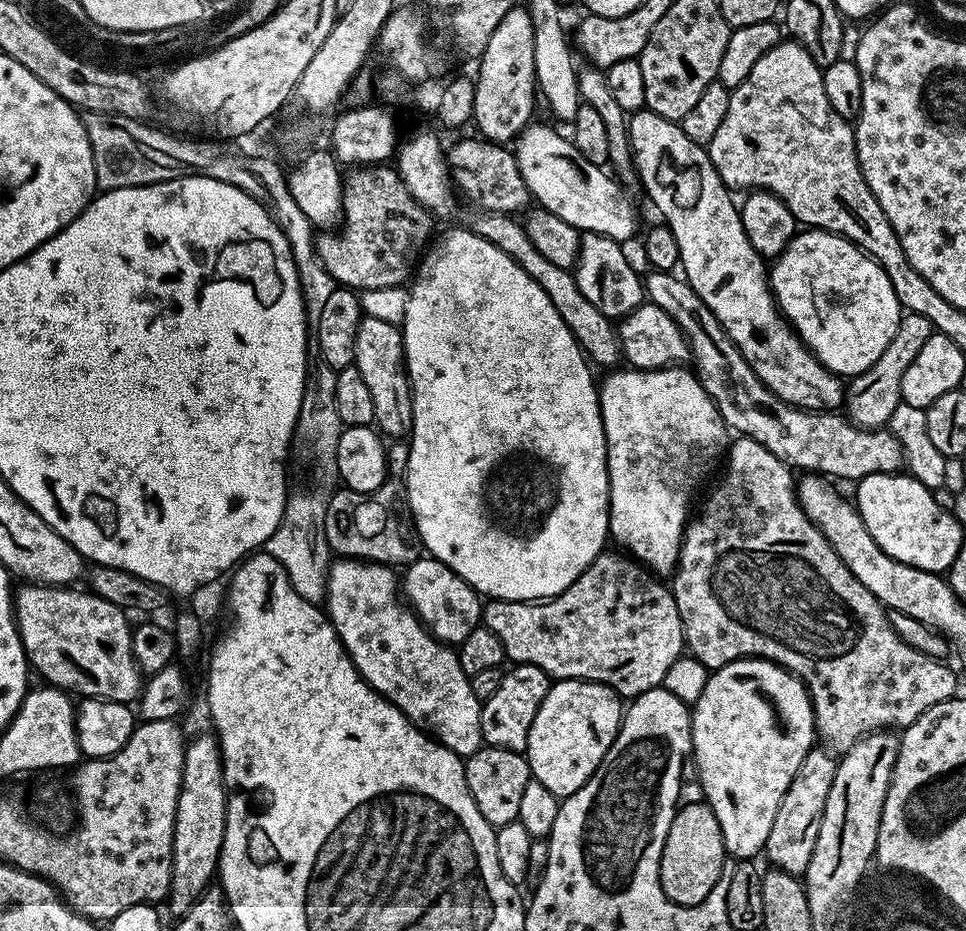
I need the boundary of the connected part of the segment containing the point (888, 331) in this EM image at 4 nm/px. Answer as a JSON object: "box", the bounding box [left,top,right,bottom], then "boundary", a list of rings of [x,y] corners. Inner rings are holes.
{"box":[770,230,902,378],"boundary":[[[804,230],[788,243],[781,256],[775,257],[773,264],[776,265],[771,265],[770,283],[776,306],[825,368],[841,378],[851,378],[862,375],[878,362],[882,350],[890,346],[890,338],[898,330],[902,309],[890,278],[867,252],[861,252],[835,232]]]}

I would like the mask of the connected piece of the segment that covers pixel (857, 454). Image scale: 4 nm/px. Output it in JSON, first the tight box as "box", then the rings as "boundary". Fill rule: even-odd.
{"box":[642,270,905,482],"boundary":[[[655,270],[647,274],[649,276],[645,275],[642,280],[647,303],[666,310],[666,314],[670,314],[670,318],[674,318],[676,325],[684,332],[684,337],[688,339],[690,360],[691,363],[696,363],[694,371],[700,377],[700,384],[706,390],[708,397],[716,404],[720,417],[733,433],[749,436],[754,442],[766,446],[770,454],[777,456],[782,463],[793,470],[804,468],[800,470],[808,474],[823,474],[828,478],[837,476],[840,480],[855,482],[870,474],[899,473],[905,467],[904,447],[900,445],[898,438],[894,438],[892,432],[884,428],[857,428],[851,420],[832,410],[810,412],[802,408],[794,408],[790,404],[783,404],[754,374],[754,370],[748,365],[746,358],[742,358],[742,354],[718,322],[718,318],[714,318],[710,306],[706,306],[706,302],[702,302],[698,294],[694,294],[694,290],[683,275],[675,271]]]}

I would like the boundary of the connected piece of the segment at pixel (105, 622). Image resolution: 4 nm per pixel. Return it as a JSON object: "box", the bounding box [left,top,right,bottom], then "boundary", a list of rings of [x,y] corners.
{"box":[15,582,142,704],"boundary":[[[27,582],[21,583],[15,589],[16,629],[20,632],[20,641],[31,671],[35,675],[37,672],[44,679],[41,681],[47,682],[51,687],[62,688],[65,692],[80,698],[116,700],[120,704],[135,701],[142,687],[142,673],[132,657],[133,625],[128,624],[129,617],[123,608],[106,602],[101,596],[88,590],[75,592],[76,590],[72,586]]]}

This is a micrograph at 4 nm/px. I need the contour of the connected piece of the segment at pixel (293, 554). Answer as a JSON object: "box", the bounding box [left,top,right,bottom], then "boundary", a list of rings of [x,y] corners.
{"box":[266,496,330,606],"boundary":[[[304,496],[301,500],[293,499],[289,507],[284,510],[284,517],[278,526],[278,530],[274,530],[274,534],[270,534],[266,551],[270,553],[278,562],[282,562],[282,570],[286,570],[286,578],[290,578],[290,586],[294,586],[294,590],[298,590],[298,594],[302,594],[302,598],[306,598],[306,602],[317,606],[325,603],[328,594],[328,569],[330,567],[330,549],[326,542],[326,500],[320,496]]]}

